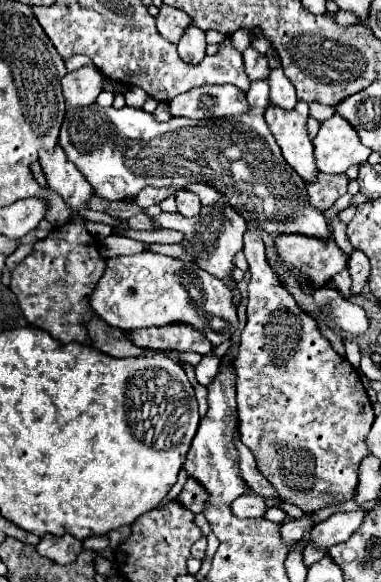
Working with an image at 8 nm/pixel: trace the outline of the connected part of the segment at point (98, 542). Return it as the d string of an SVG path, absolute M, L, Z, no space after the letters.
M91 536L91 538L83 540L83 548L85 550L97 550L97 552L101 552L107 546L109 546L109 538L107 536Z

